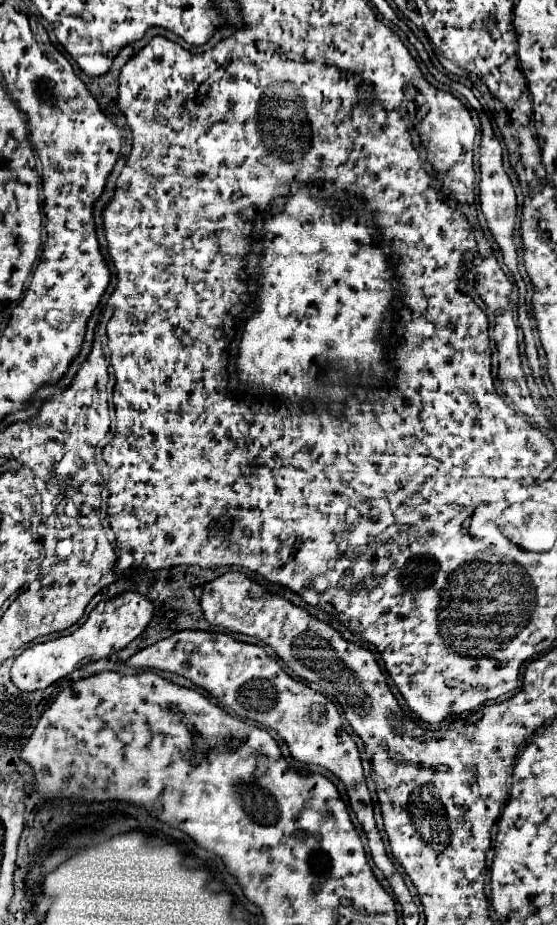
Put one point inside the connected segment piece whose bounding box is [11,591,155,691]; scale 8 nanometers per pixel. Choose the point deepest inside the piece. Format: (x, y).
(114, 623)

